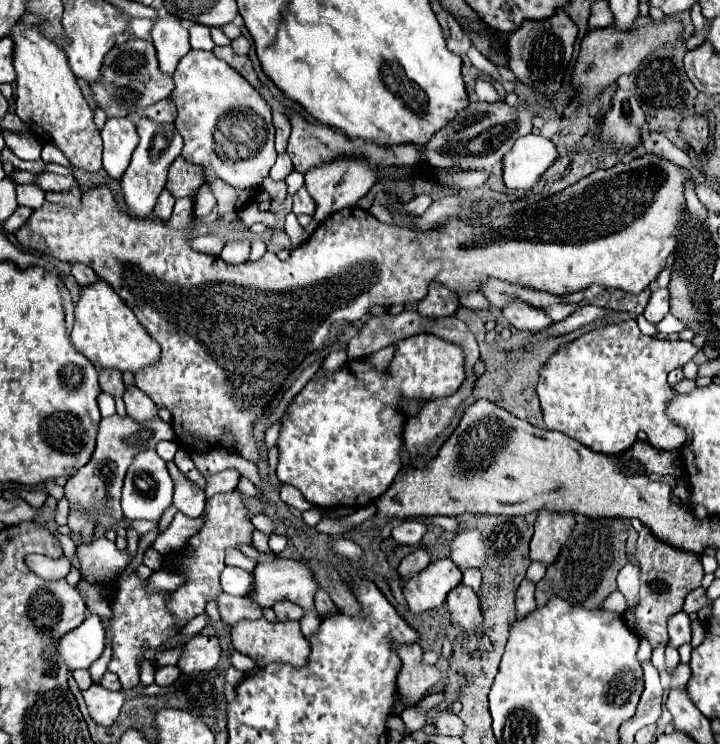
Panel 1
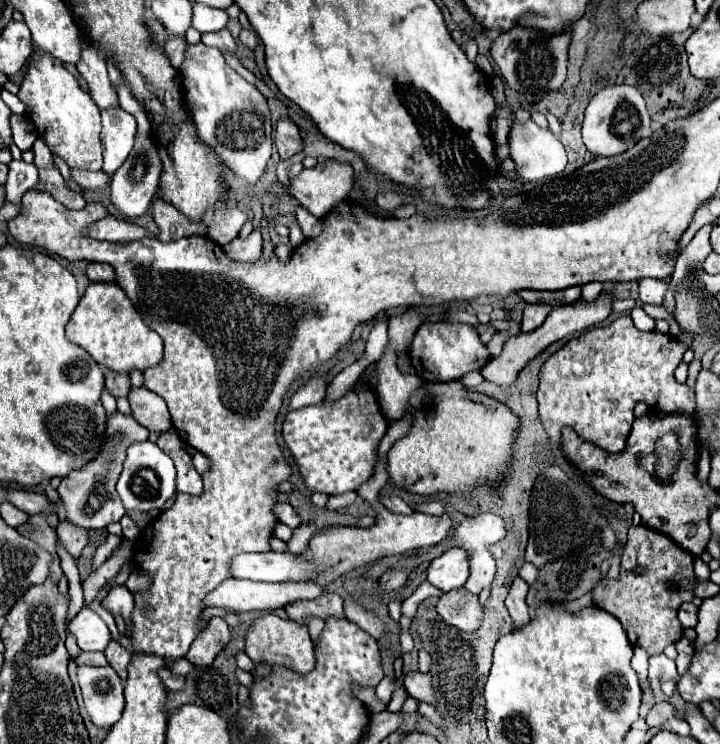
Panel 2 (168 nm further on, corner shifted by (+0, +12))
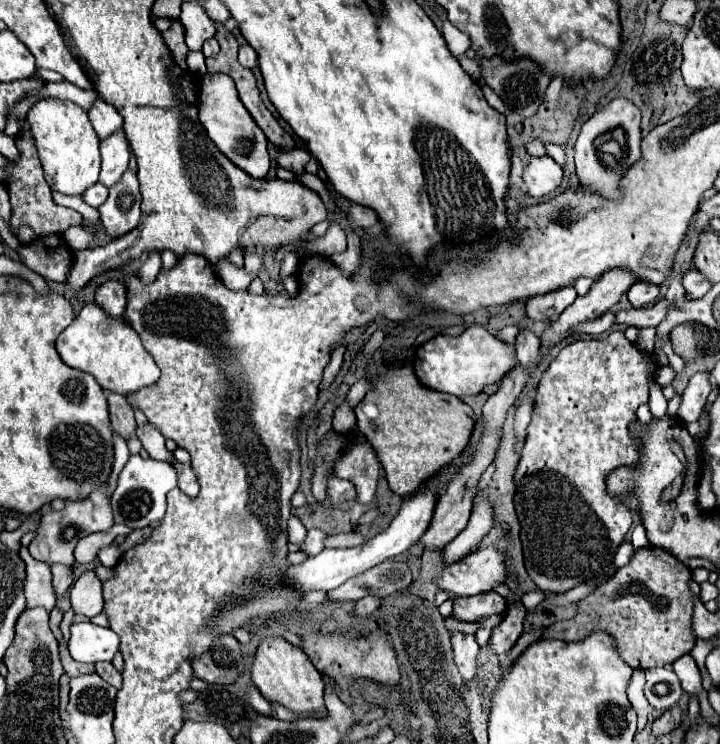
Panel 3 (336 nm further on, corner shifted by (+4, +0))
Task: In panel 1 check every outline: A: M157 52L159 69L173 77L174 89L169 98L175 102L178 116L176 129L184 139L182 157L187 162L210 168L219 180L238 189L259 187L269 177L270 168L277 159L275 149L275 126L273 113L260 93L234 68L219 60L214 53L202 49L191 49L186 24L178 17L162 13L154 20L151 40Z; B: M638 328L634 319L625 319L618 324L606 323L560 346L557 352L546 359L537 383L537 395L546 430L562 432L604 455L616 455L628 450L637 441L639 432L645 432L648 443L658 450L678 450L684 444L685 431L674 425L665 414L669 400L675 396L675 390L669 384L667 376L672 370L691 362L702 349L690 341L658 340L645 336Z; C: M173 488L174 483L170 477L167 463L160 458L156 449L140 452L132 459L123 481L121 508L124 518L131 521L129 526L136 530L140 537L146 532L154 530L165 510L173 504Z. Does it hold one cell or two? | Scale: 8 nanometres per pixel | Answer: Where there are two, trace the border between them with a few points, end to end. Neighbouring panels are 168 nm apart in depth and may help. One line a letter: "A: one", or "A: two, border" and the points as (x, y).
A: two, border (190, 48), (179, 60), (173, 77)
B: one
C: two, border (131, 521), (139, 518), (158, 521)

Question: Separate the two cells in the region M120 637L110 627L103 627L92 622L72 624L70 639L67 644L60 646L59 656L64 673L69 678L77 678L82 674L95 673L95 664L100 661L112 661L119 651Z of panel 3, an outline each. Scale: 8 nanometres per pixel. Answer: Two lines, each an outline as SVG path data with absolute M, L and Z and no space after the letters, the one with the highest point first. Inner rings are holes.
M92 622L72 624L70 639L65 645L77 662L96 664L112 661L119 651L120 637L110 627Z
M62 645L59 649L59 656L61 658L61 664L64 669L64 673L69 676L69 678L77 678L82 676L82 674L93 674L95 673L95 665L91 663L77 662L70 655L69 649Z

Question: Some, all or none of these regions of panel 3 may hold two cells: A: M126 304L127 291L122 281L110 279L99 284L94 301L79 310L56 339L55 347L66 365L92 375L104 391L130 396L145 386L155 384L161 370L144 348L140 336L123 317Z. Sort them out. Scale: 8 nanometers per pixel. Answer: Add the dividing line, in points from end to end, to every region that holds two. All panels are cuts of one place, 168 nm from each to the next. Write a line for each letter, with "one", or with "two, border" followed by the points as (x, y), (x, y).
A: two, border (94, 301), (111, 315), (123, 318)

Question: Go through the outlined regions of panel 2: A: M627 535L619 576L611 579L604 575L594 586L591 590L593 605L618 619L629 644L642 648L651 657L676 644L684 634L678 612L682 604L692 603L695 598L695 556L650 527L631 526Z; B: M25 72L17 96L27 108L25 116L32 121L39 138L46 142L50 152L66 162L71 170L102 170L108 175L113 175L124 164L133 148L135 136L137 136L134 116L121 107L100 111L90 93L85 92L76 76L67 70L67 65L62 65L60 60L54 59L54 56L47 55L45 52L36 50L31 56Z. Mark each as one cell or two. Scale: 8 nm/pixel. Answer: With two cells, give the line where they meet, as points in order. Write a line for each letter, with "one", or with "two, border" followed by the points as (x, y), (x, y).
A: one
B: two, border (101, 111), (99, 137), (102, 147), (102, 169)

